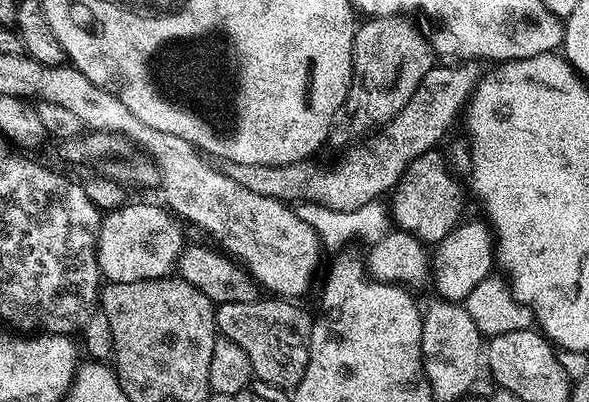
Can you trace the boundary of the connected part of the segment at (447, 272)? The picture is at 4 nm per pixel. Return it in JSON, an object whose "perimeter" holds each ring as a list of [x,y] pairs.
{"perimeter":[[[462,220],[431,249],[431,279],[442,302],[463,303],[494,272],[495,243],[484,220]]]}

